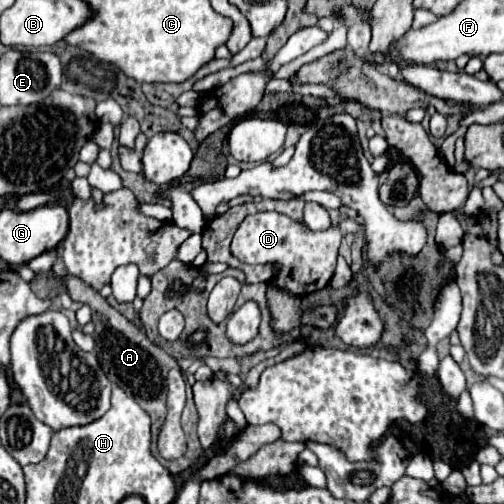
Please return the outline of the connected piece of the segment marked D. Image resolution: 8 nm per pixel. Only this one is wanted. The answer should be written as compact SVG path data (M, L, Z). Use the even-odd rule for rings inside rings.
M259 211L255 215L247 215L231 239L233 257L243 263L275 263L279 271L273 277L273 285L297 295L307 295L323 289L335 271L337 253L311 253L313 233L303 223L293 223L289 217L277 211Z

